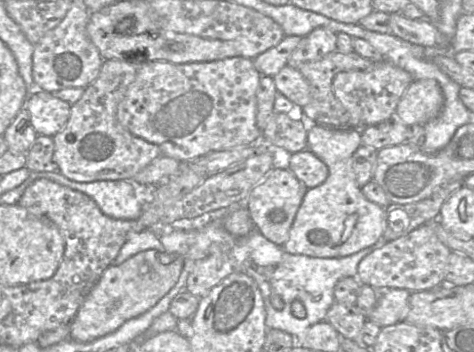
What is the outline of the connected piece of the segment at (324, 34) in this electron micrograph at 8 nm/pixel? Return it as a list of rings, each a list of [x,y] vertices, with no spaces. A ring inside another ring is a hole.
[[[316,28],[301,38],[288,58],[287,65],[297,69],[302,63],[321,59],[337,49],[337,33],[327,28]]]

